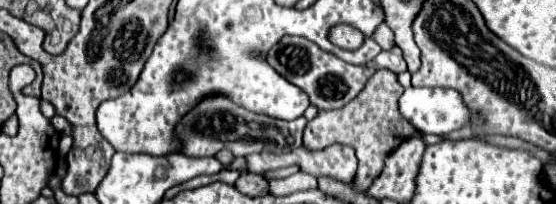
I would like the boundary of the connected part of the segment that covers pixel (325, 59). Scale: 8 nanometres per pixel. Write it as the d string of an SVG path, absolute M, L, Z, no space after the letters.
M284 37L280 43L276 43L266 53L266 63L270 63L270 67L274 67L290 83L298 85L310 97L310 103L318 109L340 109L340 107L344 107L348 101L352 101L364 89L366 81L382 67L392 71L392 73L406 71L406 61L404 61L402 51L398 47L394 47L392 51L382 51L368 65L356 67L356 65L350 65L350 63L338 59L332 53L322 51L316 43L302 39L302 37Z

